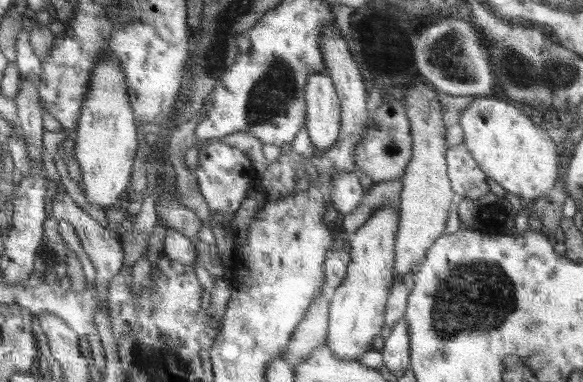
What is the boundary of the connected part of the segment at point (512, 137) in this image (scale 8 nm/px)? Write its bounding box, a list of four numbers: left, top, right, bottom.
[459,95,558,197]

